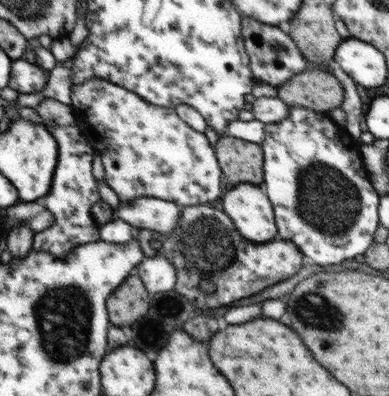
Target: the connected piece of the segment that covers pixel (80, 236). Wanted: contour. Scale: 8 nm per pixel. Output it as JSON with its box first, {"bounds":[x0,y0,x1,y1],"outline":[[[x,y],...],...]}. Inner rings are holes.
{"bounds":[33,126,101,257],"outline":[[[46,126],[56,136],[60,144],[59,163],[56,167],[55,181],[52,189],[40,199],[53,213],[55,222],[47,230],[36,233],[33,236],[33,251],[47,251],[56,257],[64,257],[74,247],[90,243],[100,243],[99,226],[91,215],[91,209],[95,203],[101,200],[97,181],[93,177],[91,165],[95,149],[92,143],[83,135],[78,126],[51,128]]]}

